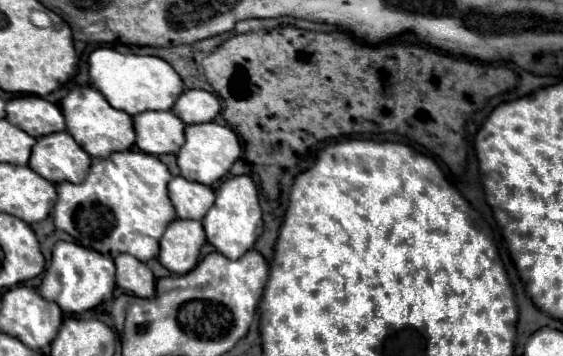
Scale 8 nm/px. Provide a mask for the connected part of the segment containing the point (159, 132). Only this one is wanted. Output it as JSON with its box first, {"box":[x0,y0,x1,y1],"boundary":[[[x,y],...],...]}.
{"box":[134,111,184,155],"boundary":[[[144,111],[134,117],[136,147],[148,155],[178,153],[184,145],[184,123],[172,111]]]}

